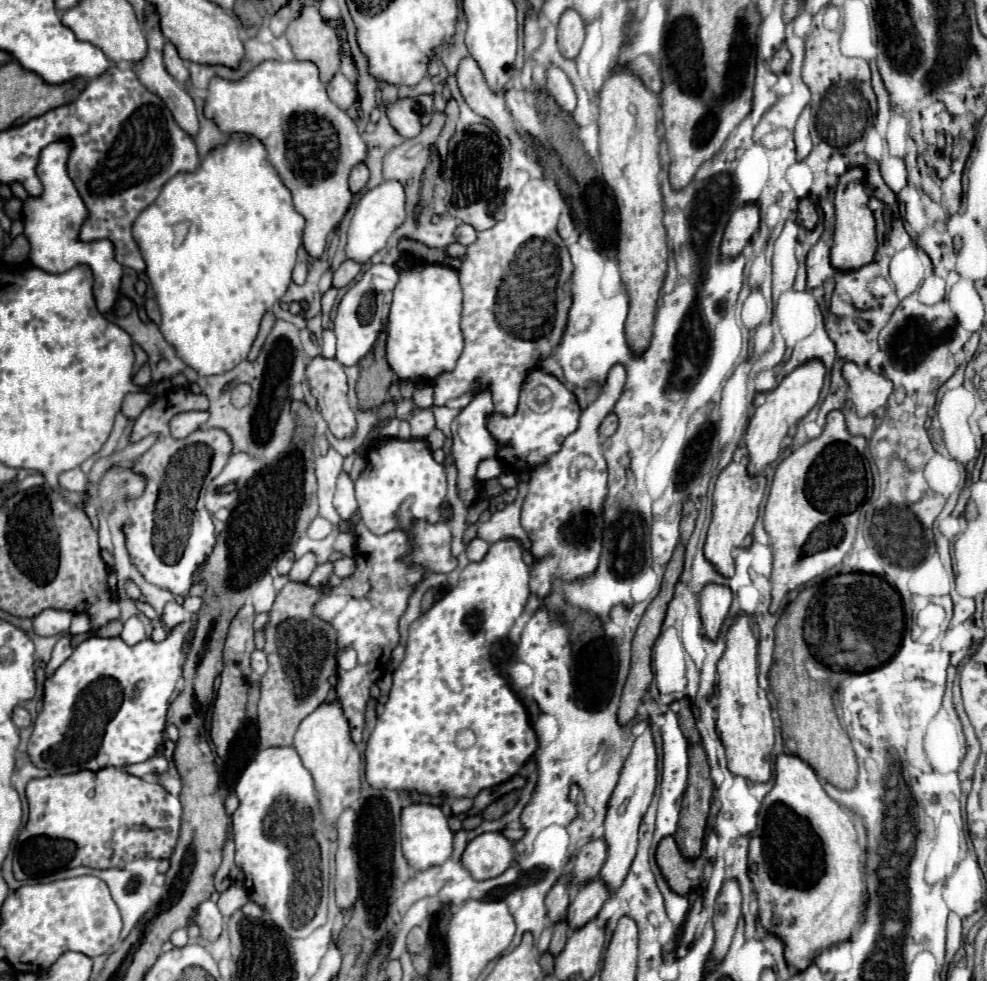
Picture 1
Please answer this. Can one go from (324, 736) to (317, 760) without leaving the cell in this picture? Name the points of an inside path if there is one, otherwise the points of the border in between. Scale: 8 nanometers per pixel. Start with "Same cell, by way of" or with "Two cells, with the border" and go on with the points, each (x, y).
Same cell, by way of (320, 748)

